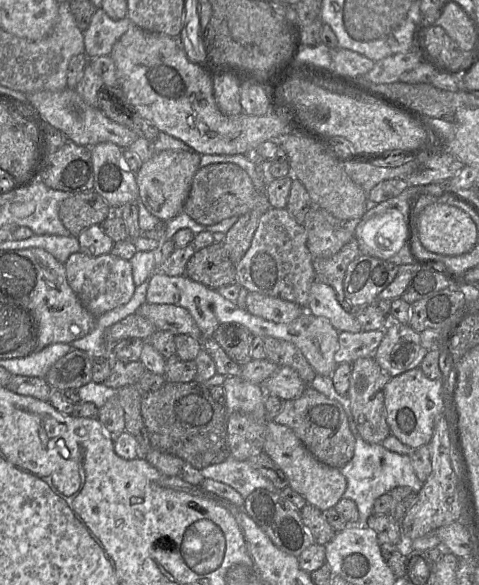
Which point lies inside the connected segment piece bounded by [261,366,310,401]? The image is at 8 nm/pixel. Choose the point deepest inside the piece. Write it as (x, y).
(285, 383)

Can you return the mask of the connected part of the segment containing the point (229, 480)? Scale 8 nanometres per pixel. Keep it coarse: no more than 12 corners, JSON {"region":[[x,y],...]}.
{"region":[[229,457],[200,470],[244,499],[256,489],[280,492],[248,461]]}

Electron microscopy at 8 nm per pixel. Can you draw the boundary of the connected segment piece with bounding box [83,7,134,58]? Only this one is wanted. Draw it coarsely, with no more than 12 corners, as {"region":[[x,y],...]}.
{"region":[[97,8],[83,32],[88,58],[110,55],[132,25]]}

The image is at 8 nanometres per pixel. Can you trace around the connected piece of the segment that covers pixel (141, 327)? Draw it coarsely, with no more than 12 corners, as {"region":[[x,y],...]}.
{"region":[[132,314],[108,327],[108,345],[128,338],[149,340],[157,328]]}

